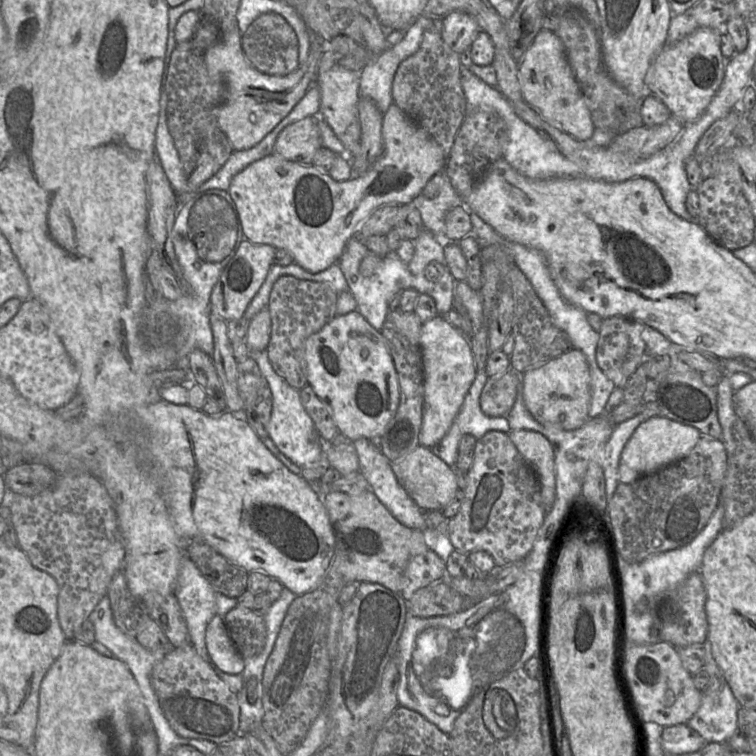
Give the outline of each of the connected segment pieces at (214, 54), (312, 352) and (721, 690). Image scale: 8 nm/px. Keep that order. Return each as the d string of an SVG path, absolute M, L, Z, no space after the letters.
M232 30L222 35L220 40L211 45L205 51L205 64L211 76L222 76L226 83L227 93L225 101L217 109L217 120L220 128L226 134L233 150L246 150L259 143L275 126L290 112L297 102L304 96L306 91L317 78L317 66L323 46L329 41L318 40L312 35L308 61L292 73L285 76L272 76L258 71L247 60L241 45L241 32Z
M358 310L335 315L305 341L307 384L328 406L338 431L351 441L381 436L395 416L399 400L399 382L393 359L381 332L372 327Z
M706 643L705 665L710 675L709 686L702 691L701 705L686 723L707 743L728 742L737 731L737 713L740 704L735 698L722 671L712 657Z

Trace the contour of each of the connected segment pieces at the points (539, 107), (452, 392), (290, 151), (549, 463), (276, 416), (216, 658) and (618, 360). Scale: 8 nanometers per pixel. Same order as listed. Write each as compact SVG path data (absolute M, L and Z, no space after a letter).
M541 29L518 66L518 78L524 101L546 121L571 134L588 140L595 130L590 110L568 62L565 48L555 32Z
M436 315L422 324L420 345L424 375L424 402L419 444L431 448L450 429L476 377L476 368L468 339L450 324L445 316Z
M305 117L285 126L276 138L273 153L290 161L313 164L315 152L322 146L317 118Z
M513 430L508 433L508 436L534 470L540 484L541 501L548 512L556 496L555 458L552 444L544 435L531 430Z
M249 351L255 360L262 376L266 379L272 394L272 409L268 423L268 434L278 450L291 462L300 468L317 466L330 467L324 460L326 444L330 443L321 438L312 419L305 411L299 390L293 388L271 366L267 351Z
M217 614L211 619L206 629L205 643L209 661L216 670L242 674L244 658L231 640L222 616Z
M610 317L602 322L596 348L596 360L599 368L616 388L624 388L638 365L646 359L646 345L642 338L643 327L642 323L624 317Z

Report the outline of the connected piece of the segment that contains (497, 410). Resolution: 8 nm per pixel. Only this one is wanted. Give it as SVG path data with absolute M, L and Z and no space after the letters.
M509 369L503 375L489 377L480 395L482 412L489 417L506 417L516 400L521 375Z

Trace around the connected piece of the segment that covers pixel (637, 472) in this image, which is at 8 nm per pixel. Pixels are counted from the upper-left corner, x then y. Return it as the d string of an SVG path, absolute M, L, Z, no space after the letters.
M652 417L634 431L620 457L619 482L632 483L685 457L695 447L702 434L694 427L666 417Z

